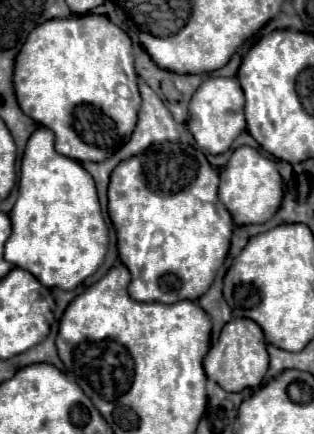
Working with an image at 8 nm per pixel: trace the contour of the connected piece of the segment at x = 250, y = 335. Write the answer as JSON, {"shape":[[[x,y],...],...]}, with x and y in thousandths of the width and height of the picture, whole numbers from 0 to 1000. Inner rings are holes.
{"shape":[[[755,733],[710,751],[697,788],[672,797],[653,829],[653,862],[666,876],[691,880],[723,903],[768,903],[774,894],[806,894],[838,880],[838,866],[857,843],[850,802],[838,788],[838,760],[793,733]]]}

